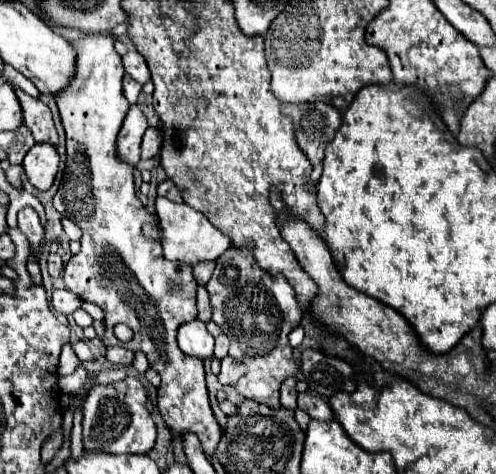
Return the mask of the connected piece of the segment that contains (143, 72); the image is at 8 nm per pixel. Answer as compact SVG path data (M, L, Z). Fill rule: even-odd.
M129 50L129 52L123 56L123 68L125 68L125 72L127 72L133 80L137 80L139 84L145 84L145 82L151 78L149 68L147 68L147 64L145 64L145 58L143 58L137 50Z

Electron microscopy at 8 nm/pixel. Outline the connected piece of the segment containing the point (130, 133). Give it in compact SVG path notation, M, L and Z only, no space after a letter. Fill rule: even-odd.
M131 106L125 116L125 122L121 126L119 138L117 138L119 158L131 166L135 166L139 162L139 146L141 146L141 138L145 134L145 130L147 130L145 114L141 112L139 106Z

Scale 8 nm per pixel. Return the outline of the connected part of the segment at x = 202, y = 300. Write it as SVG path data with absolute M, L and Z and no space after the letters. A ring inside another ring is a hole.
M199 286L197 290L197 308L199 308L199 320L209 322L211 320L211 302L209 302L209 294L205 290L205 286Z

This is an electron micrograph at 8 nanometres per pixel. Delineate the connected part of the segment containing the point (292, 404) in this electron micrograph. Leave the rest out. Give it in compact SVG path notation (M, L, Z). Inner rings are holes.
M287 378L281 384L281 406L295 410L297 408L297 390L295 390L297 380L295 378Z

